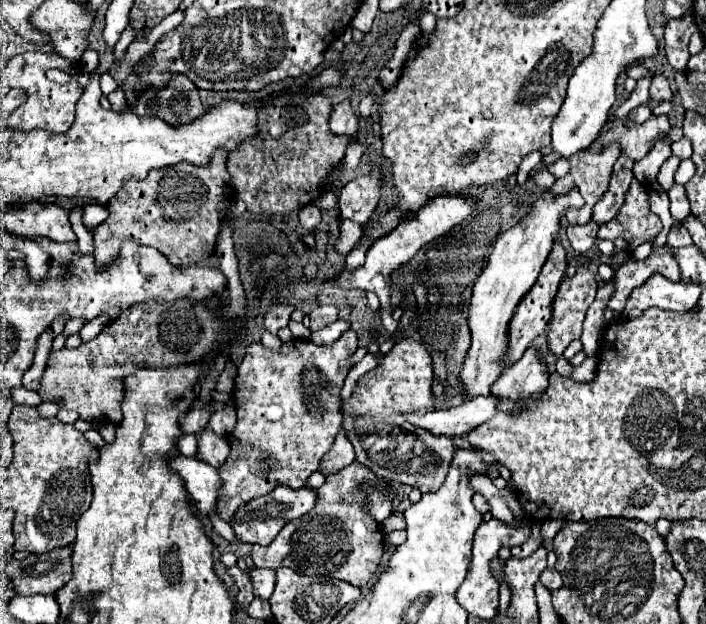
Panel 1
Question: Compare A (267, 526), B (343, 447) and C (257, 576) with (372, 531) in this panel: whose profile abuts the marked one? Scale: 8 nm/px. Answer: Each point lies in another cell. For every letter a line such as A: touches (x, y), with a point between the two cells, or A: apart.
A: touches (287, 522)
B: touches (340, 468)
C: touches (265, 567)

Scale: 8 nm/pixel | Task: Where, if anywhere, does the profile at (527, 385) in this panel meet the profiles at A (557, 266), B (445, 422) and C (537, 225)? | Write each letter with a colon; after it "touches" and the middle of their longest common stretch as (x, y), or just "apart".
A: touches (520, 358)
B: touches (497, 397)
C: touches (498, 378)

